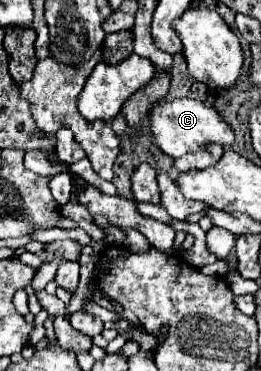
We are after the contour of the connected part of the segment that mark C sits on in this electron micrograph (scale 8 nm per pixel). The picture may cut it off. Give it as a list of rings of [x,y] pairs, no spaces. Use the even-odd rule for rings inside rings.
[[[192,98],[156,102],[150,108],[148,120],[150,120],[152,144],[170,158],[178,158],[188,152],[198,152],[198,150],[202,150],[204,142],[218,142],[224,146],[224,150],[230,150],[230,146],[236,140],[232,128],[222,120],[222,116],[212,106],[208,106],[200,100],[192,100]]]

